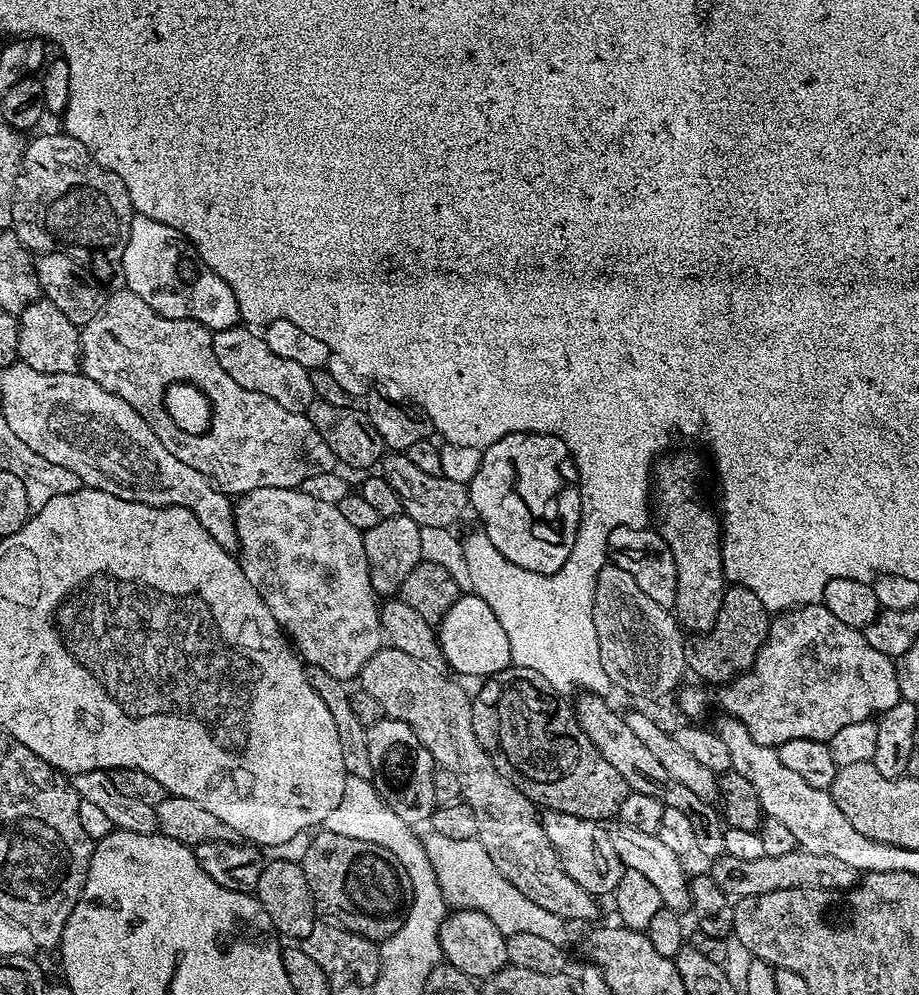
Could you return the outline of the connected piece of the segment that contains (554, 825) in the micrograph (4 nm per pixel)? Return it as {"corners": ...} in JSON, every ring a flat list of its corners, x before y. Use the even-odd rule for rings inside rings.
{"corners":[[550,811,543,813,542,823,546,830,546,838,550,838,550,846,554,846,566,874,570,874,570,878,578,882,582,890,597,898,603,898,607,892,608,895,615,893,626,869,610,843,608,829,603,823,586,818,574,818,574,814]]}

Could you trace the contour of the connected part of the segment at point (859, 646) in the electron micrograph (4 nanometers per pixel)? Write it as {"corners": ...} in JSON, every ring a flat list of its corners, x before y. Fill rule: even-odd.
{"corners":[[823,602,804,604,801,608,790,608,787,612,773,615,768,626,766,642,758,650,754,662,747,670,729,680,717,692,720,693,717,694,716,700,720,703,721,710,724,711,723,715,742,722,742,726,746,726,746,730,750,732,750,738,754,738,754,742,767,748,776,748,782,742,791,742,793,738,810,738,811,740,827,742,834,734,838,734,838,730,843,730,845,726,851,726,853,722,871,720,879,716,881,712,890,710,890,706,894,706,901,699,895,678,894,660,886,654,882,654,881,651,874,650,874,647,867,642,861,629,846,626,846,622,834,618,834,614,830,614,830,610,826,610]]}

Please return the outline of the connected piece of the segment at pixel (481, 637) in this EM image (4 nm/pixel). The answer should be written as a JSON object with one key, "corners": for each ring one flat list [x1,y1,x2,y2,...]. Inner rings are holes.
{"corners":[[475,593,462,594,439,621,437,640,441,657,458,672,466,676,490,678,494,673,511,667,510,642,505,630,498,623,494,610]]}

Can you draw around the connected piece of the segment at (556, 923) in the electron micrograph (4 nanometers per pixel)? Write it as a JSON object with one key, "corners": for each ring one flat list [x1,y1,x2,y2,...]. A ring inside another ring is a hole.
{"corners":[[429,831,423,837,426,858,430,858,430,866,434,866,434,874,438,878,438,886,442,890,444,899,453,909,478,910,502,930,505,938,514,934,535,934,538,938,546,938,561,946,567,945,568,932,566,921,558,918,558,914,550,914,550,910,542,910,514,882,510,882,494,866,490,854,486,854,486,846,477,838,475,840,459,840,458,838,445,838,443,834]]}

